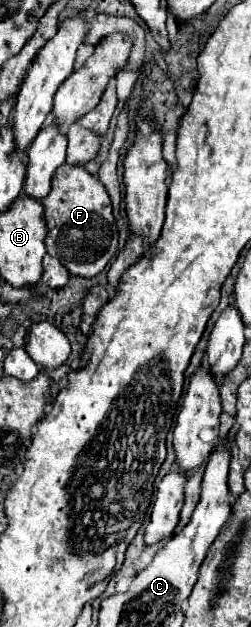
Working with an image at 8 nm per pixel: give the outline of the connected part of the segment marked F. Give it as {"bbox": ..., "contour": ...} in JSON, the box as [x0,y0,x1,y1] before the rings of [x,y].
{"bbox":[41,164,119,288],"contour":[[[69,164],[59,166],[53,176],[53,188],[49,196],[41,200],[41,204],[45,208],[45,222],[49,228],[49,234],[45,238],[49,256],[43,258],[43,278],[41,278],[43,286],[63,288],[69,280],[69,272],[73,276],[93,278],[119,252],[117,246],[119,234],[107,190],[83,166],[69,166]]]}

